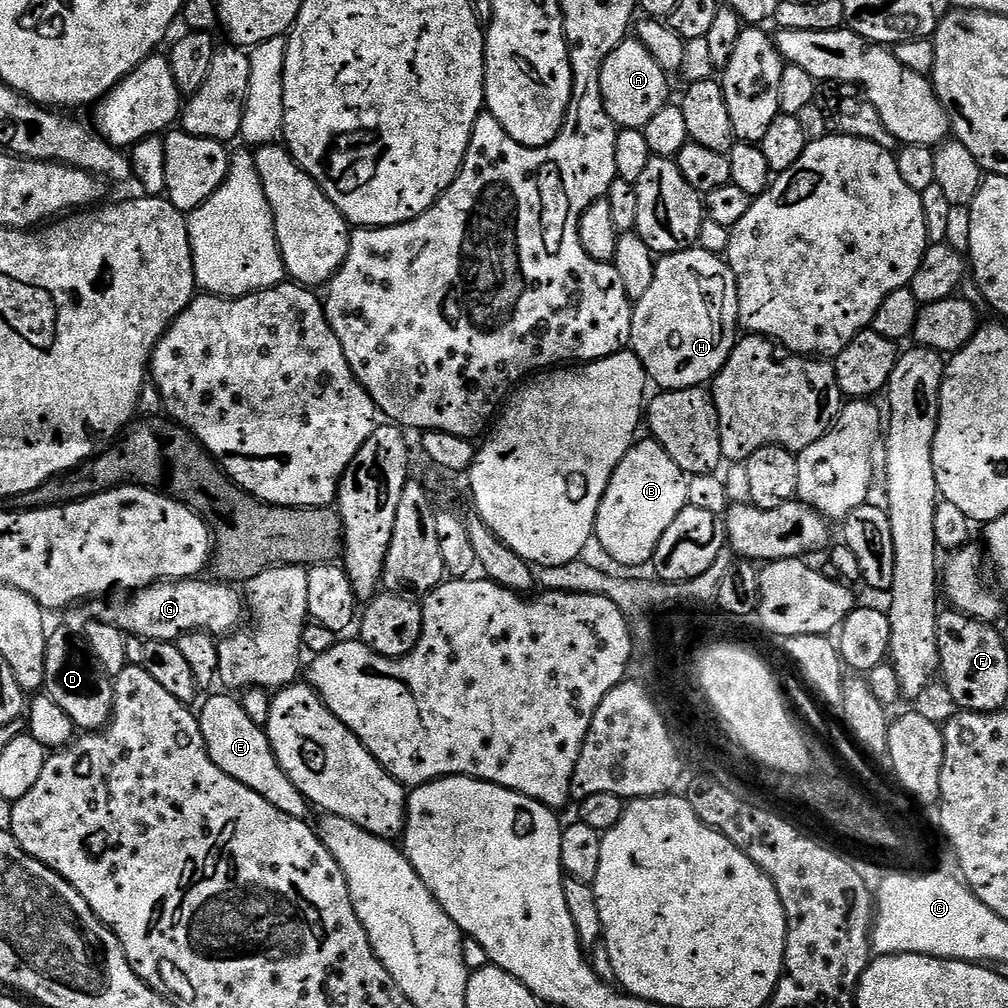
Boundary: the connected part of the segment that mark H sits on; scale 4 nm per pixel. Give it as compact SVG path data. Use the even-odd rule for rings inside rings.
M699 246L684 248L681 252L661 255L656 260L654 282L650 282L650 290L646 290L646 294L635 301L632 309L630 348L642 362L649 381L655 387L657 384L657 389L673 392L683 388L699 388L715 381L717 374L724 368L724 363L736 346L739 322L736 276L727 259Z

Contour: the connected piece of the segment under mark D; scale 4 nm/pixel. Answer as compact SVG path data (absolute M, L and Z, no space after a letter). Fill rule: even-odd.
M52 628L48 633L48 645L46 646L46 674L44 675L43 691L66 714L70 714L73 725L85 733L94 732L103 729L112 719L112 703L116 700L116 689L114 687L113 677L109 676L108 671L94 658L94 654L88 645L88 639L79 631L71 632L68 628Z

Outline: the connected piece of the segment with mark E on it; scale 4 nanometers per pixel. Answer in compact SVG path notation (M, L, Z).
M222 695L224 696L210 697L208 709L204 713L201 711L198 716L200 729L214 766L230 774L230 778L242 782L242 786L250 786L250 790L262 794L266 802L278 806L282 814L290 814L299 820L305 819L310 811L308 799L300 793L298 786L294 786L294 782L290 782L290 778L276 761L267 731L252 721L251 714L235 700L235 695Z

